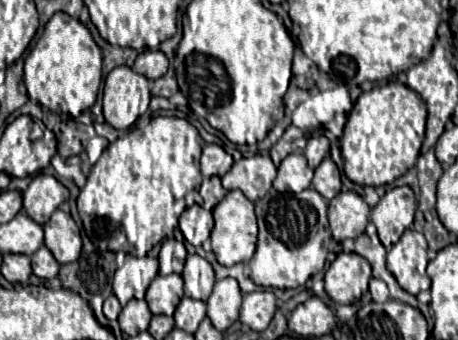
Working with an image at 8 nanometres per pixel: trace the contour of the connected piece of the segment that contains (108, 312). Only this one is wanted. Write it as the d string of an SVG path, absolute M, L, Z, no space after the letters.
M110 295L103 303L103 313L109 320L116 320L118 318L118 313L120 313L120 309L122 309L122 305L118 303L116 295Z

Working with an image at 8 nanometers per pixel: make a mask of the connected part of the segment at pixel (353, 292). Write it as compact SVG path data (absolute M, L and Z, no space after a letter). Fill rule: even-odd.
M342 251L332 261L332 265L328 267L328 271L324 275L324 287L326 287L328 297L334 303L338 303L338 305L357 304L357 299L360 299L368 291L368 283L372 277L372 268L366 259L360 258L363 257L356 255L356 253L344 253ZM361 273L364 273L364 275L360 275ZM363 276L365 278L364 281L362 279L362 282L360 279L359 289L358 277ZM363 282L364 287L361 287Z

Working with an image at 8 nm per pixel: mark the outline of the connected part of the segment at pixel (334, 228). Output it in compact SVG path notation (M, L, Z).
M354 191L338 193L328 207L332 237L342 243L344 239L356 239L364 233L370 217L368 203Z

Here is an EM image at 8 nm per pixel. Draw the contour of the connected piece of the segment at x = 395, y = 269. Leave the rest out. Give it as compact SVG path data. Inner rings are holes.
M408 229L386 257L388 271L396 277L398 285L412 295L418 295L431 287L431 280L426 274L427 251L424 235L414 229Z

